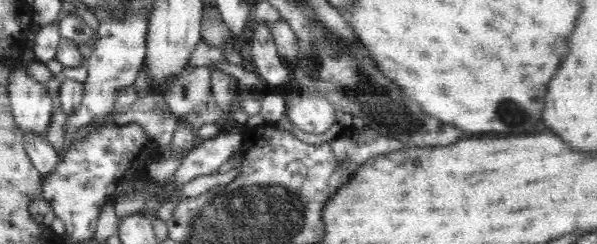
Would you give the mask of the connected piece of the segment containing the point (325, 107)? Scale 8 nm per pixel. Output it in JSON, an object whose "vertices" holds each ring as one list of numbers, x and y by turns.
{"vertices":[[293,89,285,95,285,100,287,100,286,118,304,132,322,134,337,122,335,115,337,109,330,100,300,95]]}

